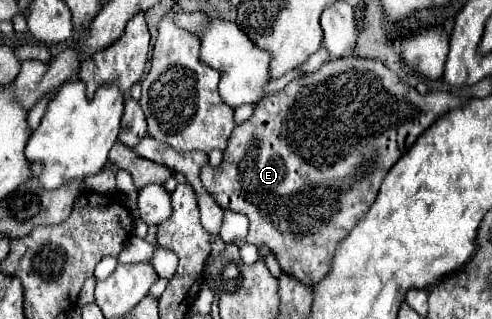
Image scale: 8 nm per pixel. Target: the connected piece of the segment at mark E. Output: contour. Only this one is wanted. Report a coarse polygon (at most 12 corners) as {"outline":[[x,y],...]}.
{"outline":[[336,58],[202,184],[314,286],[386,172],[470,98]]}

